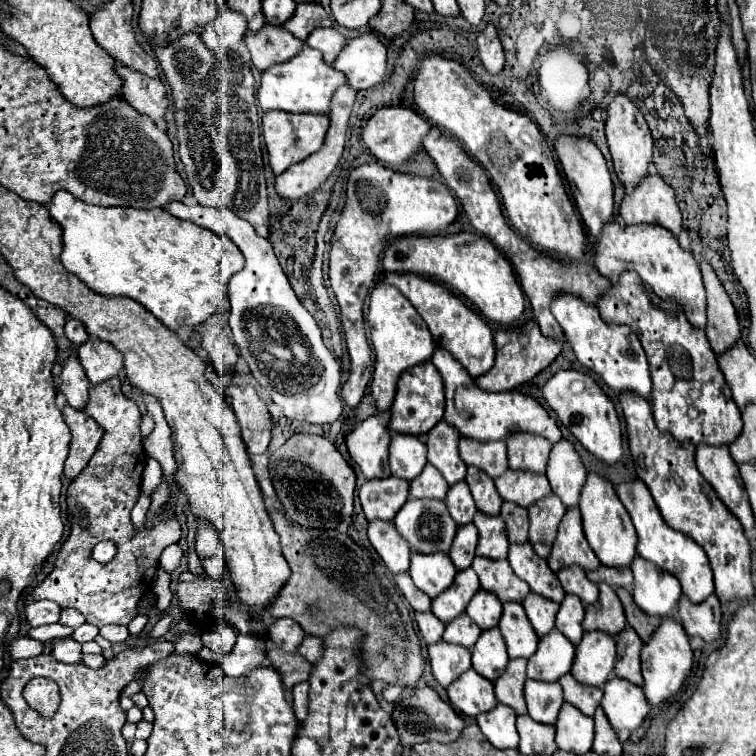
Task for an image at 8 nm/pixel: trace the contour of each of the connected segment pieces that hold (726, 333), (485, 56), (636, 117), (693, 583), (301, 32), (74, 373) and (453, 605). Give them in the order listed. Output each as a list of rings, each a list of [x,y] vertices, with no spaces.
[[[700,261],[702,279],[706,287],[706,303],[708,303],[708,321],[706,321],[706,335],[714,349],[714,353],[724,353],[730,349],[736,339],[740,337],[740,325],[736,317],[736,309],[724,291],[722,283],[718,281],[714,269],[708,261]]]
[[[488,23],[486,29],[478,35],[478,51],[480,51],[480,59],[484,63],[484,67],[496,75],[502,71],[504,67],[504,51],[496,33],[494,23]]]
[[[616,95],[608,103],[606,139],[608,139],[608,147],[610,147],[610,155],[612,155],[612,163],[614,163],[614,173],[618,175],[618,179],[628,189],[638,185],[640,179],[644,179],[648,175],[654,141],[652,141],[652,135],[650,135],[644,115],[638,111],[638,107],[626,95]]]
[[[634,479],[630,483],[620,483],[616,487],[616,493],[620,501],[624,503],[624,507],[628,509],[632,523],[638,531],[638,555],[652,561],[660,569],[672,573],[680,581],[684,595],[692,599],[692,603],[702,603],[708,595],[712,595],[714,581],[712,581],[712,569],[710,569],[708,557],[704,555],[702,547],[692,537],[686,537],[684,533],[678,533],[676,529],[666,525],[648,487],[640,479]]]
[[[298,3],[292,19],[284,23],[284,27],[298,39],[306,39],[308,33],[316,27],[332,27],[330,15],[324,11],[320,3]]]
[[[72,355],[64,363],[64,371],[60,375],[60,391],[66,395],[66,403],[78,411],[84,411],[88,403],[90,381],[84,375],[84,369],[76,355]]]
[[[468,567],[464,571],[458,571],[456,573],[456,583],[452,583],[448,587],[448,591],[444,591],[444,595],[438,595],[432,601],[434,615],[442,623],[452,621],[454,617],[458,617],[460,613],[466,611],[468,601],[474,597],[474,593],[478,589],[480,589],[480,583],[478,583],[478,577],[474,575],[472,567]]]

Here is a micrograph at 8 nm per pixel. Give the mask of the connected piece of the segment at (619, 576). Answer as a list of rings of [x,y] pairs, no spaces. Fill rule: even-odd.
[[[598,567],[596,571],[586,571],[588,579],[594,583],[608,583],[610,587],[626,587],[628,591],[632,591],[632,571],[630,567]]]

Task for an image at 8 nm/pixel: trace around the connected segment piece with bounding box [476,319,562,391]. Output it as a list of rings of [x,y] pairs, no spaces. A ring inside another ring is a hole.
[[[526,321],[520,327],[512,327],[512,329],[500,329],[494,333],[494,343],[496,343],[496,363],[494,367],[484,373],[482,377],[476,377],[476,385],[484,391],[510,391],[516,389],[518,385],[530,381],[536,373],[540,373],[542,369],[546,369],[556,355],[562,351],[562,343],[554,341],[552,337],[546,337],[540,333],[538,323],[536,321]],[[520,335],[528,335],[530,343],[526,347],[522,347],[518,343]]]

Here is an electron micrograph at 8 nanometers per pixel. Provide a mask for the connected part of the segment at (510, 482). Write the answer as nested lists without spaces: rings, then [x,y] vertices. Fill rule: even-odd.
[[[508,469],[504,475],[496,477],[496,489],[504,501],[518,503],[520,507],[528,507],[534,501],[552,493],[546,475],[532,475],[532,471],[512,471]]]

